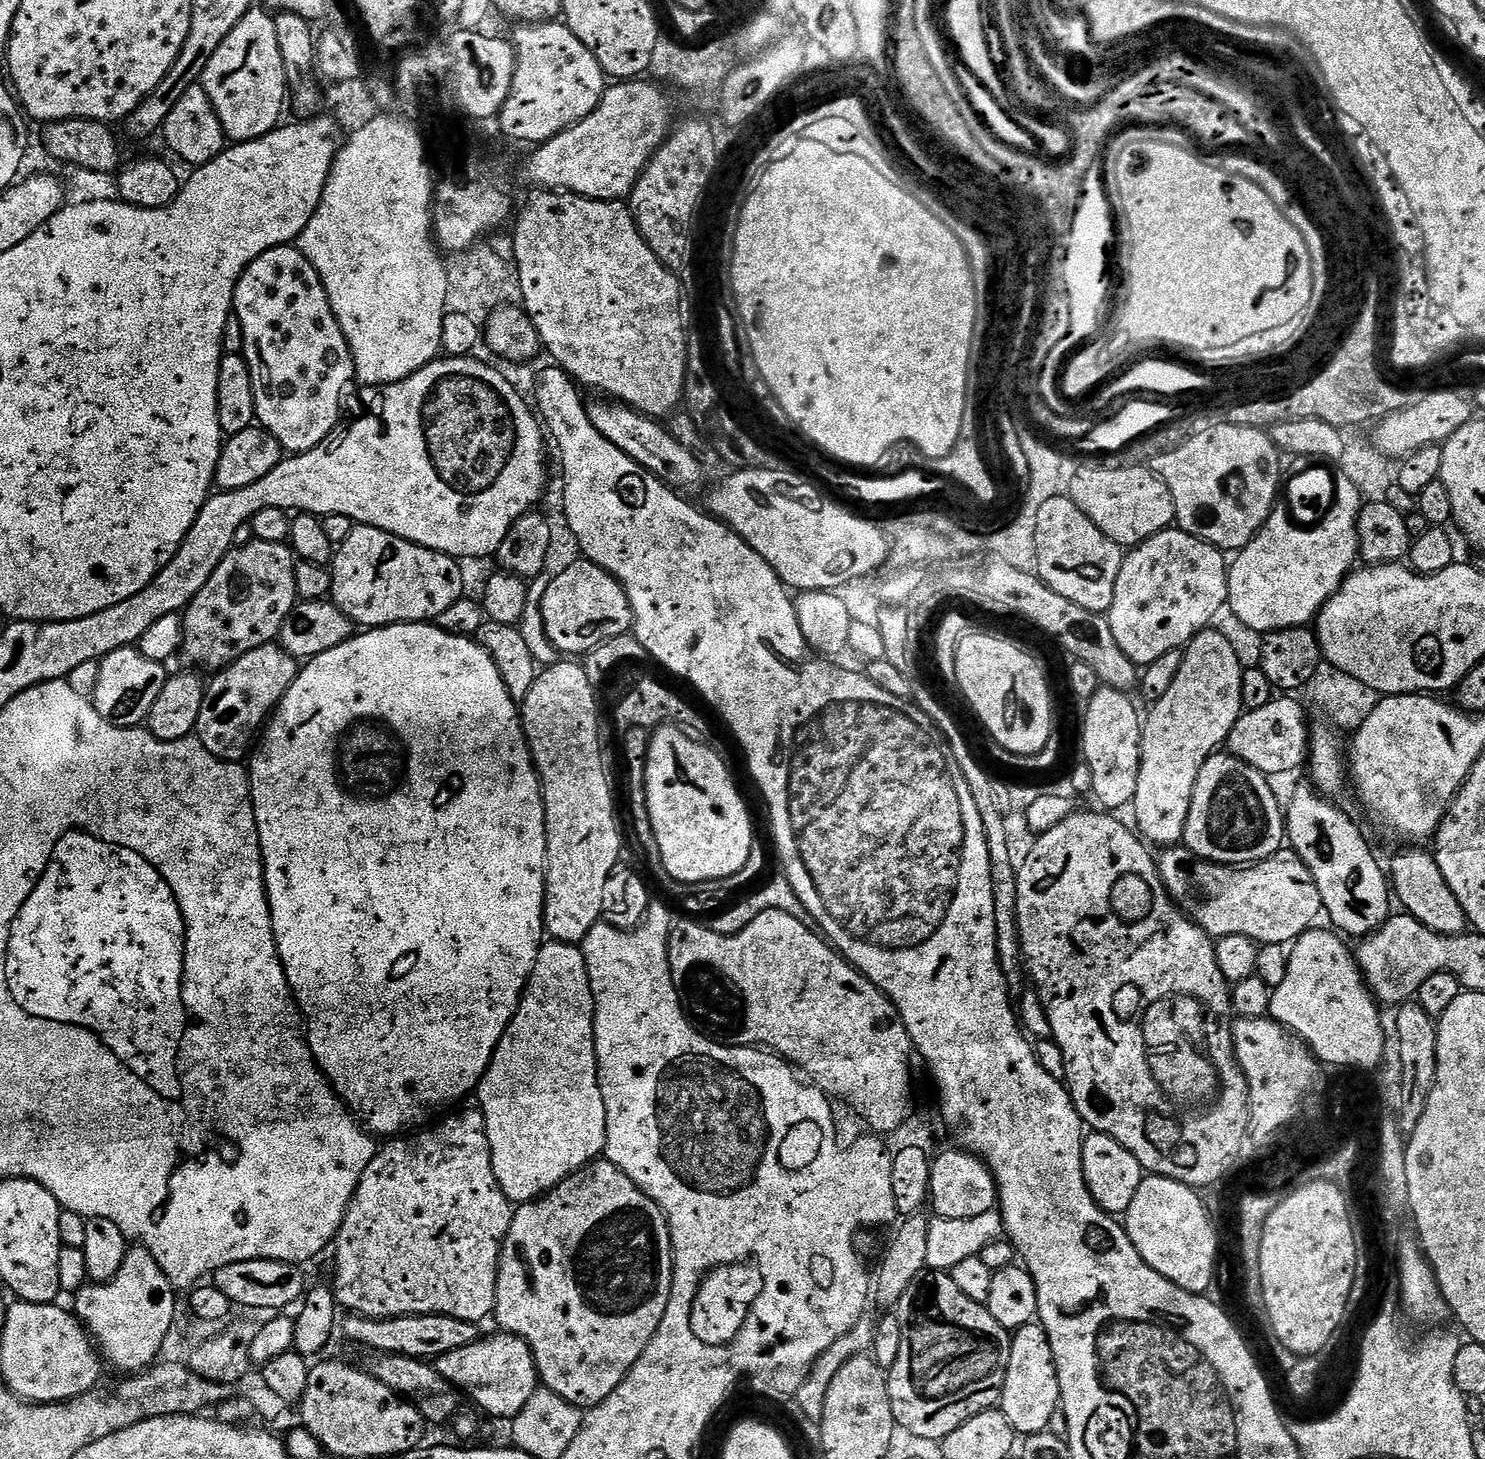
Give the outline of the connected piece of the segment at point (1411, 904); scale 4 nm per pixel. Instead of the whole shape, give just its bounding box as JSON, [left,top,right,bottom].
[1390,846,1469,936]

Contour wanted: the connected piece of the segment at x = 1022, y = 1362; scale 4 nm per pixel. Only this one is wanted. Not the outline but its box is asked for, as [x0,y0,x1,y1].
[999,1322,1060,1437]

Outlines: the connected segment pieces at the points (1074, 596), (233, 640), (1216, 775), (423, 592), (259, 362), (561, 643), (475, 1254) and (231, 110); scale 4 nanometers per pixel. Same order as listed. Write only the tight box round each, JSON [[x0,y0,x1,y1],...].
[[1035,496,1125,613],[183,539,298,670],[1183,750,1286,866],[330,522,465,630],[234,246,356,454],[541,558,632,658],[334,1110,514,1325],[199,6,288,142]]

